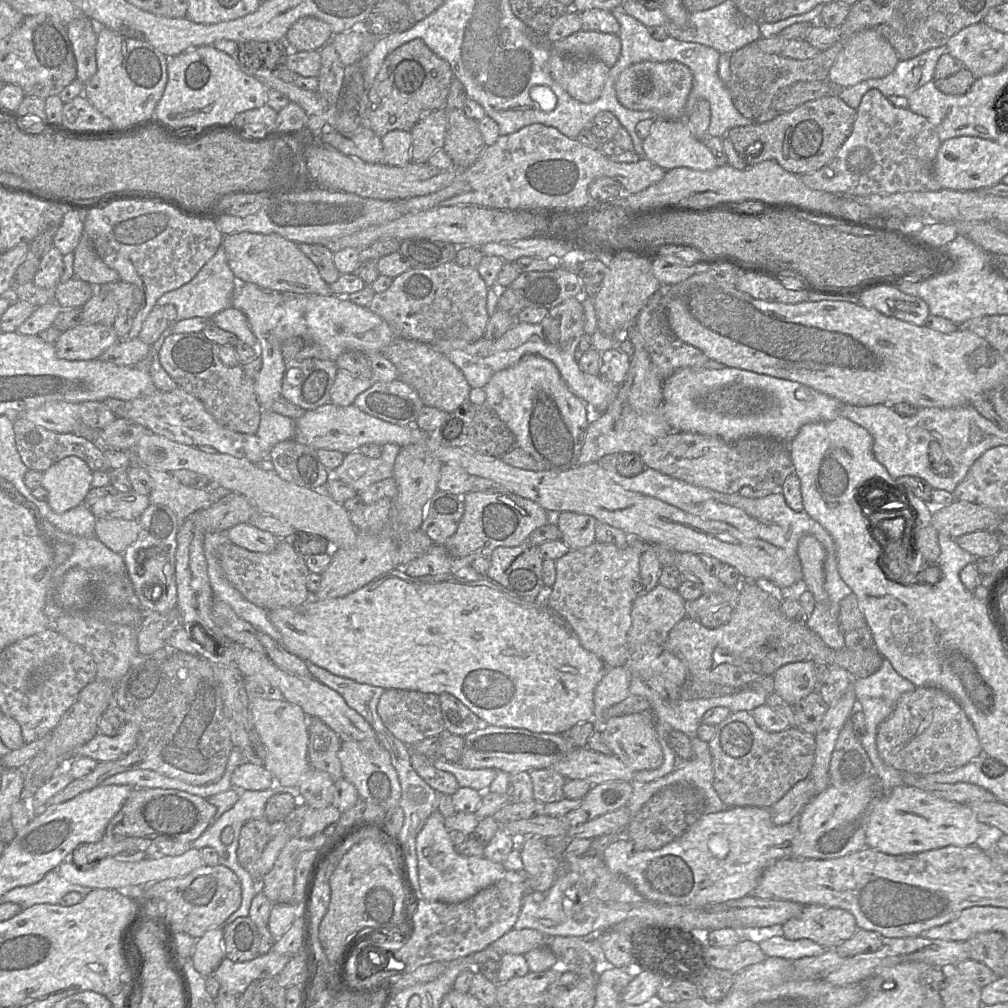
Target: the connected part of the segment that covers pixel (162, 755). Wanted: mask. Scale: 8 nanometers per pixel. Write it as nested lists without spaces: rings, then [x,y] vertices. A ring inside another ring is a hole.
[[[173,651],[164,658],[147,658],[135,667],[131,667],[127,673],[127,705],[124,712],[127,722],[139,726],[134,749],[122,758],[98,762],[94,771],[83,778],[73,779],[63,790],[51,797],[46,806],[68,801],[100,785],[105,779],[129,770],[153,770],[192,785],[207,785],[218,781],[226,770],[234,745],[226,725],[220,683],[213,666],[215,666],[213,663],[201,657]]]

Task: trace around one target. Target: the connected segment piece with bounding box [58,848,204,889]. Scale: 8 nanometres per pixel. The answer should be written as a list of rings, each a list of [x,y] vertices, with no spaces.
[[[191,848],[185,853],[178,856],[163,856],[162,858],[150,859],[144,858],[137,861],[125,861],[121,859],[115,859],[114,857],[105,857],[92,864],[92,866],[77,866],[73,863],[73,855],[71,855],[71,861],[64,861],[58,866],[58,874],[66,881],[77,884],[84,887],[90,887],[93,889],[120,889],[128,886],[137,886],[144,884],[152,884],[154,882],[162,881],[170,878],[184,877],[191,873],[195,869],[202,866],[203,860],[199,849]]]

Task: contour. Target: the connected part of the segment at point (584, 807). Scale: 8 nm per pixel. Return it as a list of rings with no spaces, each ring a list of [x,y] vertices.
[[[625,781],[592,785],[581,805],[565,817],[571,827],[578,826],[627,805],[632,793],[632,783]]]

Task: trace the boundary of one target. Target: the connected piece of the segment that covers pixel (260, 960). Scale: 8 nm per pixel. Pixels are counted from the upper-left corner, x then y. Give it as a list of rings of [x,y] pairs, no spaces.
[[[273,951],[246,962],[233,962],[224,957],[213,975],[225,993],[239,996],[254,980],[276,978],[292,957]]]

